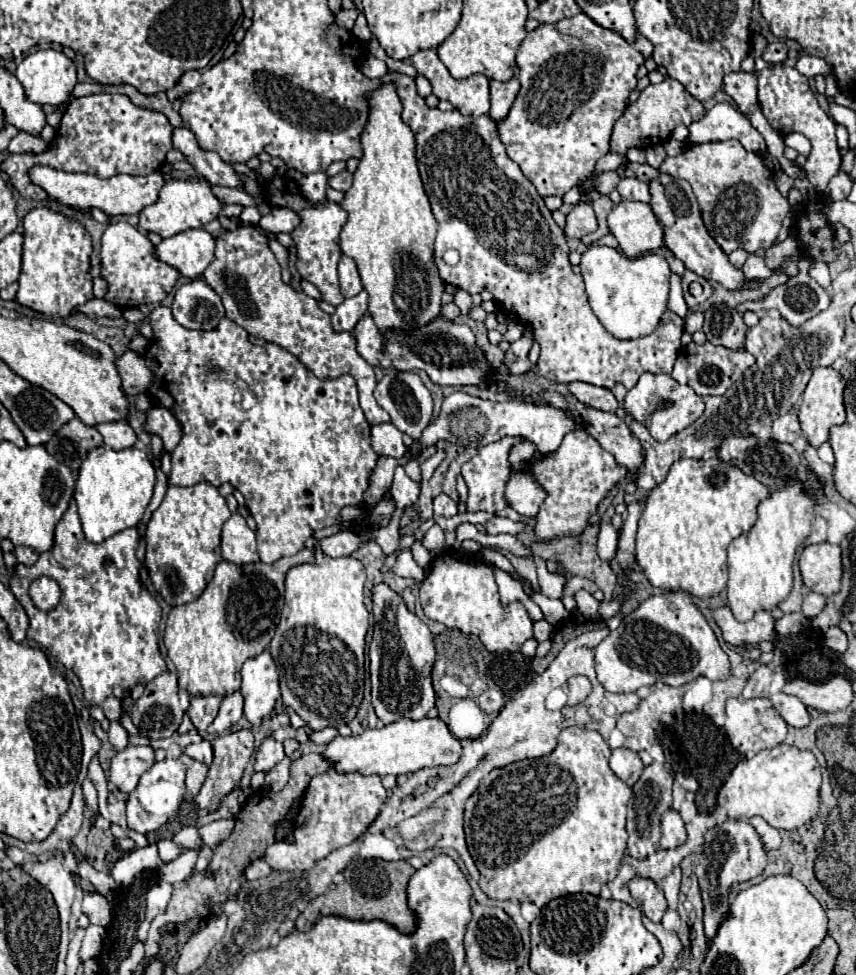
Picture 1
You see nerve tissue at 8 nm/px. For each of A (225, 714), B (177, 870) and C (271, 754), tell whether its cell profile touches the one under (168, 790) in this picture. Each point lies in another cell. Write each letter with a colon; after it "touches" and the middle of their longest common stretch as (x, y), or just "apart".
A: apart
B: apart
C: apart

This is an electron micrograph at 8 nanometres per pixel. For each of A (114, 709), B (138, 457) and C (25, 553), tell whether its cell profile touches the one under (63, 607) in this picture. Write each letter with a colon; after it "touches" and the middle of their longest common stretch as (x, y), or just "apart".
A: touches (109, 696)
B: touches (83, 531)
C: touches (29, 564)

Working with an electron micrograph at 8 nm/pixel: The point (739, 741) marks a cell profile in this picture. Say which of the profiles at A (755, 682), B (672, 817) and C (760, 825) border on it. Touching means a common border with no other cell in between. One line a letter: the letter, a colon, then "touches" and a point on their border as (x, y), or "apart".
A: touches (754, 697)
B: apart
C: apart

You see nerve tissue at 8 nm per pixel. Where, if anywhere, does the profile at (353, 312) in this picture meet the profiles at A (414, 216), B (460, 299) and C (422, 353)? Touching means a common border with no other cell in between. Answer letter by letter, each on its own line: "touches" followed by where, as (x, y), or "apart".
A: touches (368, 299)
B: apart
C: touches (358, 320)

